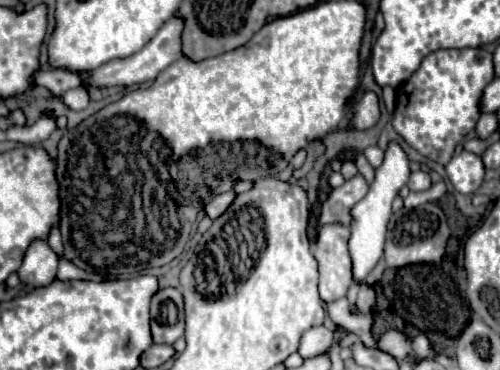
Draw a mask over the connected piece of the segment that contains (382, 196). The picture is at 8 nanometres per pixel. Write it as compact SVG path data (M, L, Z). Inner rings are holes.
M390 143L384 155L384 163L376 169L376 179L368 189L368 195L358 201L352 207L352 223L350 223L350 255L352 255L352 265L354 265L354 279L364 281L368 273L374 269L378 259L382 257L384 251L384 239L386 239L386 225L388 219L392 217L392 201L398 195L400 187L406 185L410 177L410 165L408 157L400 149L400 145Z

